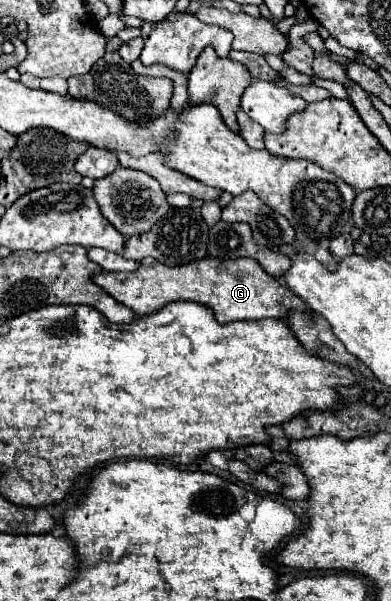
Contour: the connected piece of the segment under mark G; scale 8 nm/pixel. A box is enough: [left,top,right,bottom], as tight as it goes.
[92,257,308,323]

